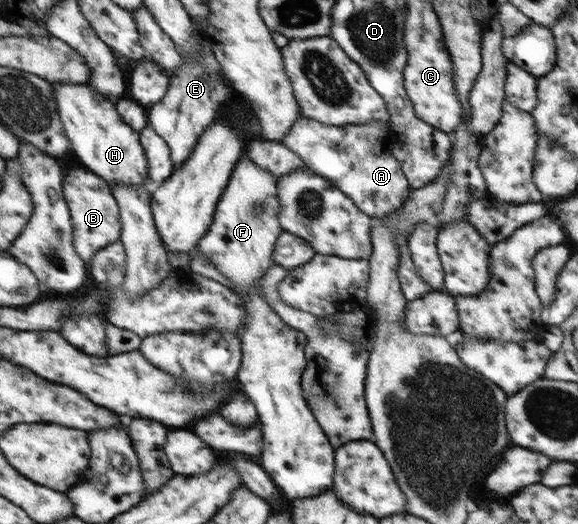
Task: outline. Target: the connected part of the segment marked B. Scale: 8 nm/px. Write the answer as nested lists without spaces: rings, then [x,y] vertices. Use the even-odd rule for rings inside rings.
[[[82,165],[69,171],[66,169],[66,175],[63,177],[63,193],[71,211],[75,251],[79,257],[84,258],[87,265],[90,265],[100,249],[113,242],[119,242],[123,235],[123,219],[120,217],[119,203],[108,183]]]

